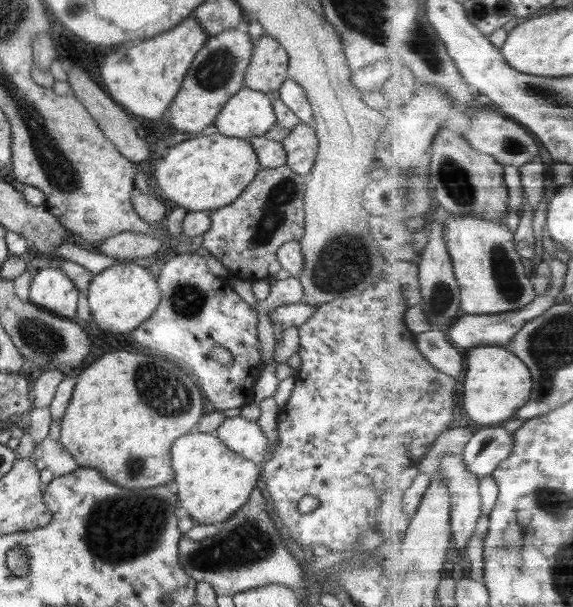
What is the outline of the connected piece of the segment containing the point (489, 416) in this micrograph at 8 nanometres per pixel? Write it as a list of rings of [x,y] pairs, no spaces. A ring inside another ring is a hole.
[[[503,345],[473,348],[468,358],[465,377],[463,406],[467,416],[479,424],[497,424],[515,418],[534,394],[534,377],[530,365]]]

